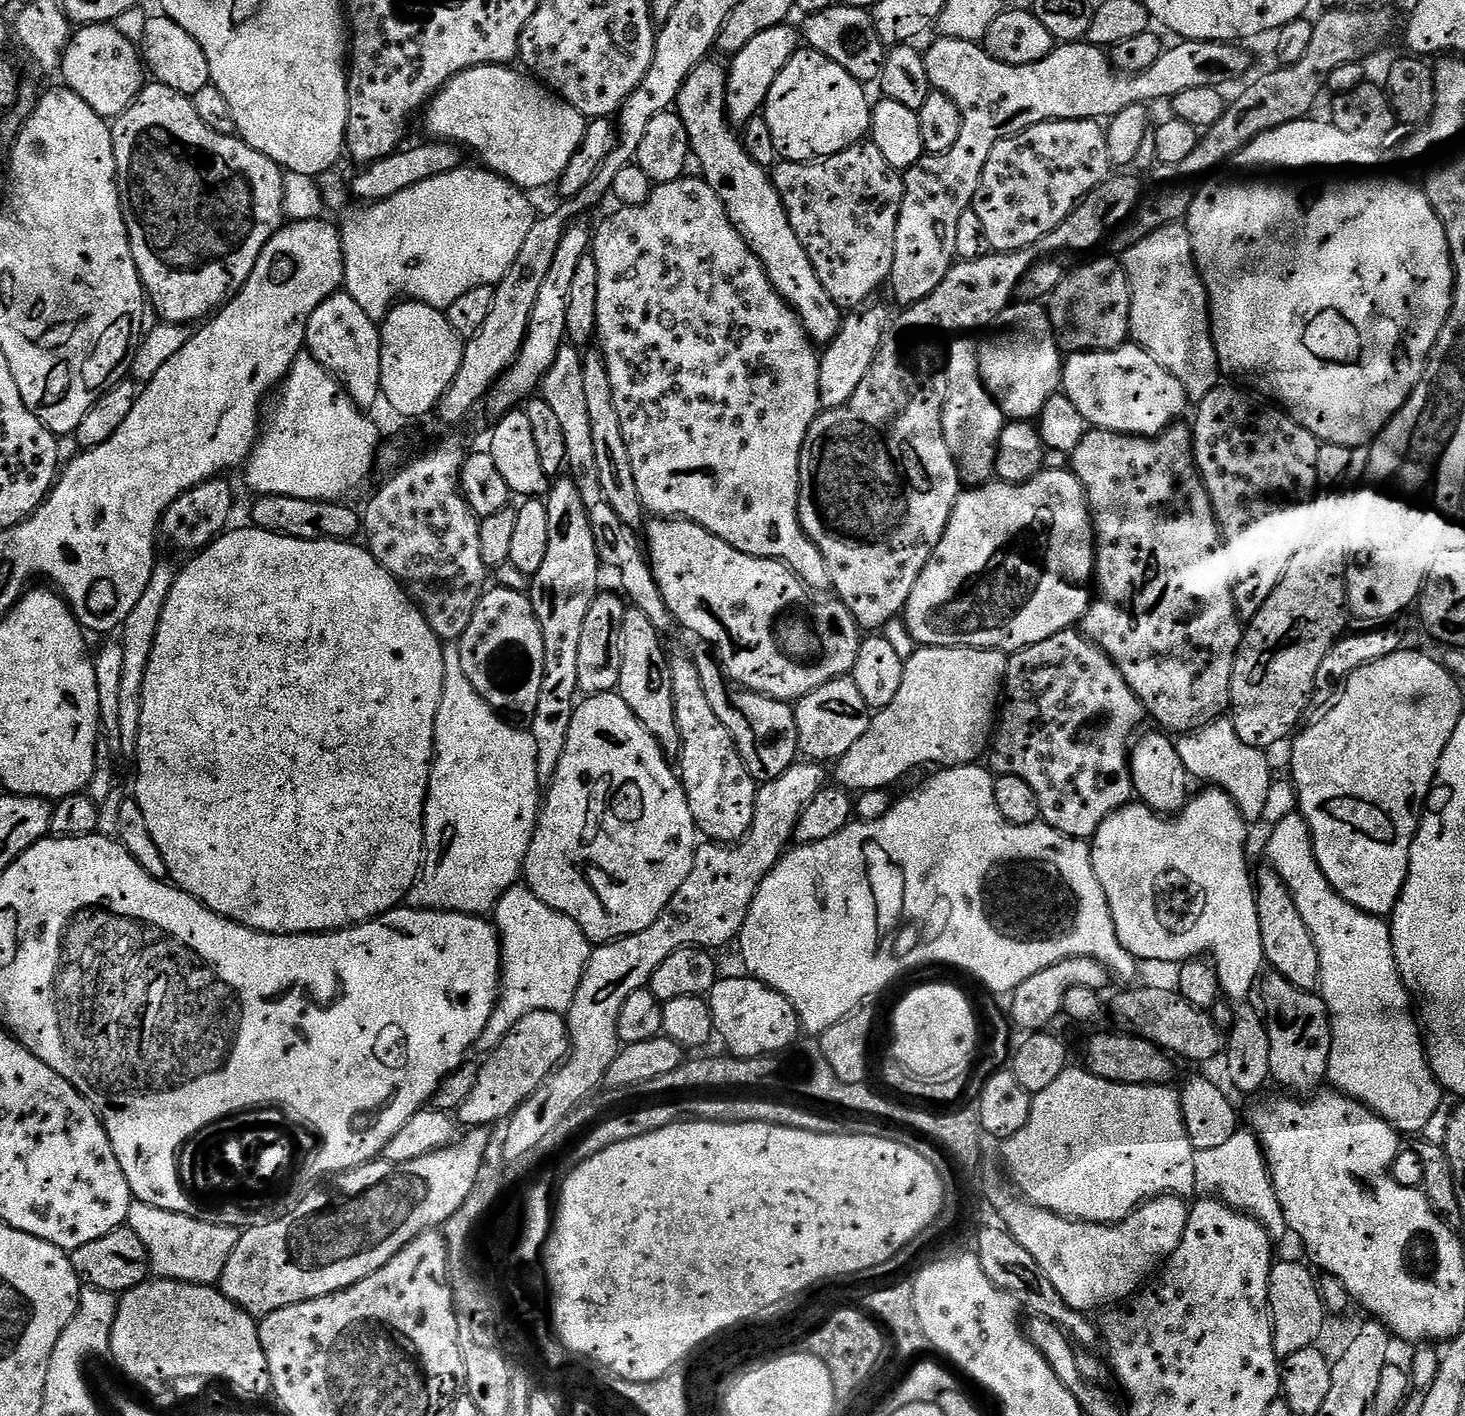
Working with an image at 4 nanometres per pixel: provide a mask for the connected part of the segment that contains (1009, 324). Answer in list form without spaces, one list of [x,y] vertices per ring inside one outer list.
[[[1016,302],[1003,309],[995,317],[992,333],[978,344],[980,354],[980,379],[984,382],[990,395],[996,399],[998,407],[1004,411],[1009,421],[1035,421],[1039,417],[1042,406],[1052,396],[1057,395],[1061,387],[1060,374],[1062,371],[1062,349],[1056,342],[1056,333],[1052,330],[1052,323],[1048,320],[1047,311],[1040,308],[1036,302]]]

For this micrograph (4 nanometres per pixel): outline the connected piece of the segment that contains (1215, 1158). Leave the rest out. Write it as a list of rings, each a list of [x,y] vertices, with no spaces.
[[[1233,1131],[1225,1144],[1209,1150],[1197,1150],[1194,1158],[1195,1188],[1199,1195],[1223,1200],[1241,1212],[1253,1215],[1273,1239],[1287,1235],[1285,1215],[1268,1172],[1264,1150],[1254,1132]]]

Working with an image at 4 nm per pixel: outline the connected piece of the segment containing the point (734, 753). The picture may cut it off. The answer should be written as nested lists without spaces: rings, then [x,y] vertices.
[[[673,655],[668,669],[674,690],[674,718],[680,731],[678,775],[684,785],[690,814],[694,814],[697,833],[717,844],[733,845],[747,836],[754,822],[758,782],[742,762],[730,730],[718,722],[718,714],[714,714],[706,690],[702,690],[702,678],[698,678],[698,670],[691,659],[687,655]]]

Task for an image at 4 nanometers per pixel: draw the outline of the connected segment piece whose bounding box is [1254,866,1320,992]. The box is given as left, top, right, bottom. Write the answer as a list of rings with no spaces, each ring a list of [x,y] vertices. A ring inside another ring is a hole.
[[[1264,866],[1254,876],[1256,890],[1256,909],[1258,910],[1258,930],[1262,930],[1262,950],[1267,967],[1273,972],[1282,974],[1286,982],[1292,982],[1307,992],[1316,992],[1320,986],[1320,963],[1318,962],[1318,946],[1314,946],[1314,938],[1302,922],[1302,914],[1298,914],[1298,906],[1294,906],[1294,898],[1278,878],[1278,874],[1270,866]]]

